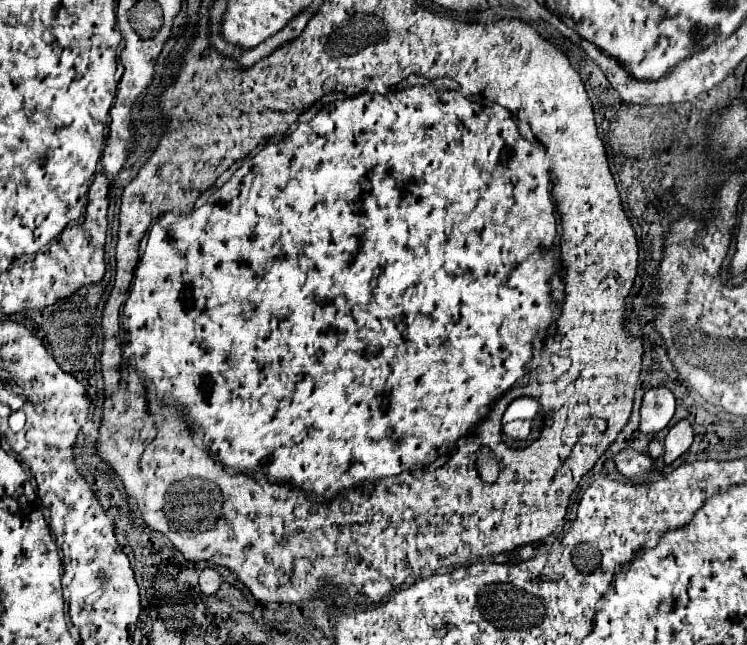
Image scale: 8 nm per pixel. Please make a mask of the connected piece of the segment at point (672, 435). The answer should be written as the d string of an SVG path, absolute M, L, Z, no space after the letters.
M681 420L675 426L671 426L665 438L665 452L663 452L665 464L677 460L691 446L691 442L693 442L693 426L689 424L689 420Z

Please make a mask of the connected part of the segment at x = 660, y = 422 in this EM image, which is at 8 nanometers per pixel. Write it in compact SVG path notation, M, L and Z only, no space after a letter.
M651 388L643 396L641 426L643 434L655 434L663 430L675 412L675 398L667 388Z

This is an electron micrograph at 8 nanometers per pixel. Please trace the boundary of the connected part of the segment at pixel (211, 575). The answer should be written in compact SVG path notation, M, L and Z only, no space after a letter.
M205 568L199 576L199 586L201 586L201 592L203 594L215 594L221 586L221 576L213 570L213 568Z

